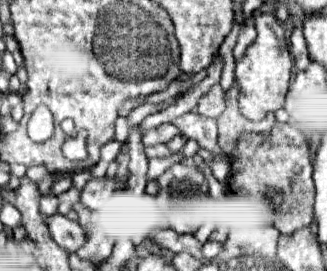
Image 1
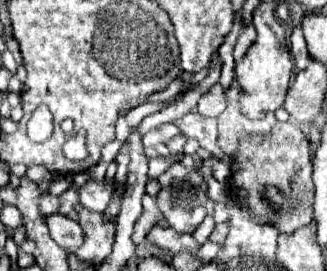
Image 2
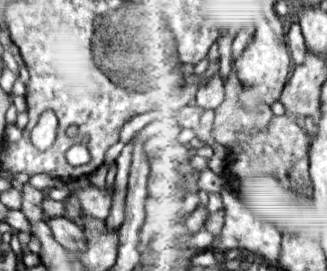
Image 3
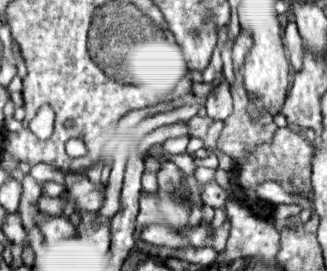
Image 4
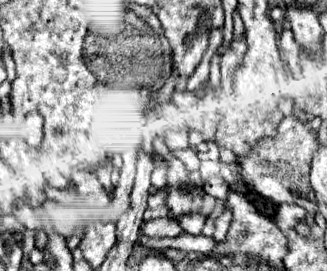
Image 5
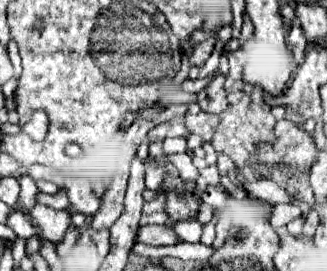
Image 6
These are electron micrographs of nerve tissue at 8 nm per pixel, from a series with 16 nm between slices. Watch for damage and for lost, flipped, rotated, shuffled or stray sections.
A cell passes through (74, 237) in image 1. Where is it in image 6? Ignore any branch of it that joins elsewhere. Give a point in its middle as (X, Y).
(53, 224)

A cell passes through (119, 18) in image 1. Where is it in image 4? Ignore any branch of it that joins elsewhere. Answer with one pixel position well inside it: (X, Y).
(87, 52)

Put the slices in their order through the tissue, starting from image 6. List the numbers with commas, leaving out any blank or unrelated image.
6, 5, 4, 3, 2, 1

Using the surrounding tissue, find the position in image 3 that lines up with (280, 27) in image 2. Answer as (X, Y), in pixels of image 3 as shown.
(279, 23)

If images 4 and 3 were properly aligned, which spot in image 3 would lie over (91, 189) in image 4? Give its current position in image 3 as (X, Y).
(95, 196)

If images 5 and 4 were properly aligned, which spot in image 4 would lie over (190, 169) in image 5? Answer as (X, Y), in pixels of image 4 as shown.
(184, 176)

